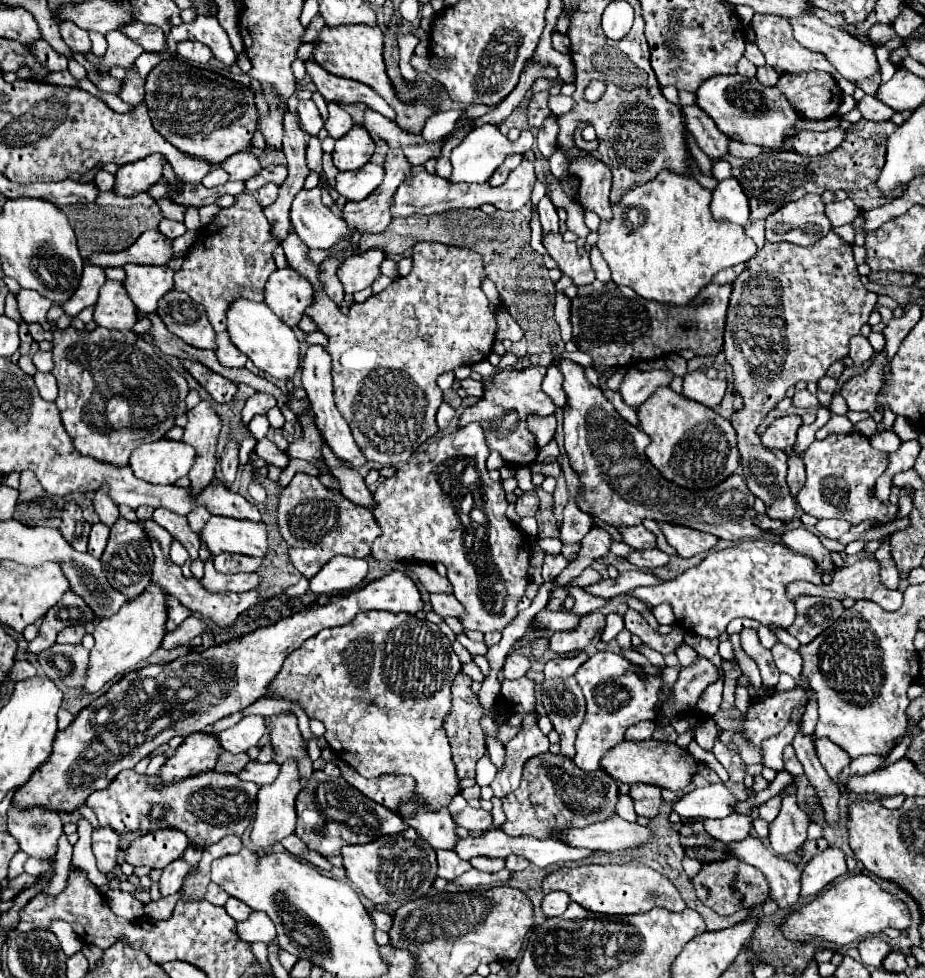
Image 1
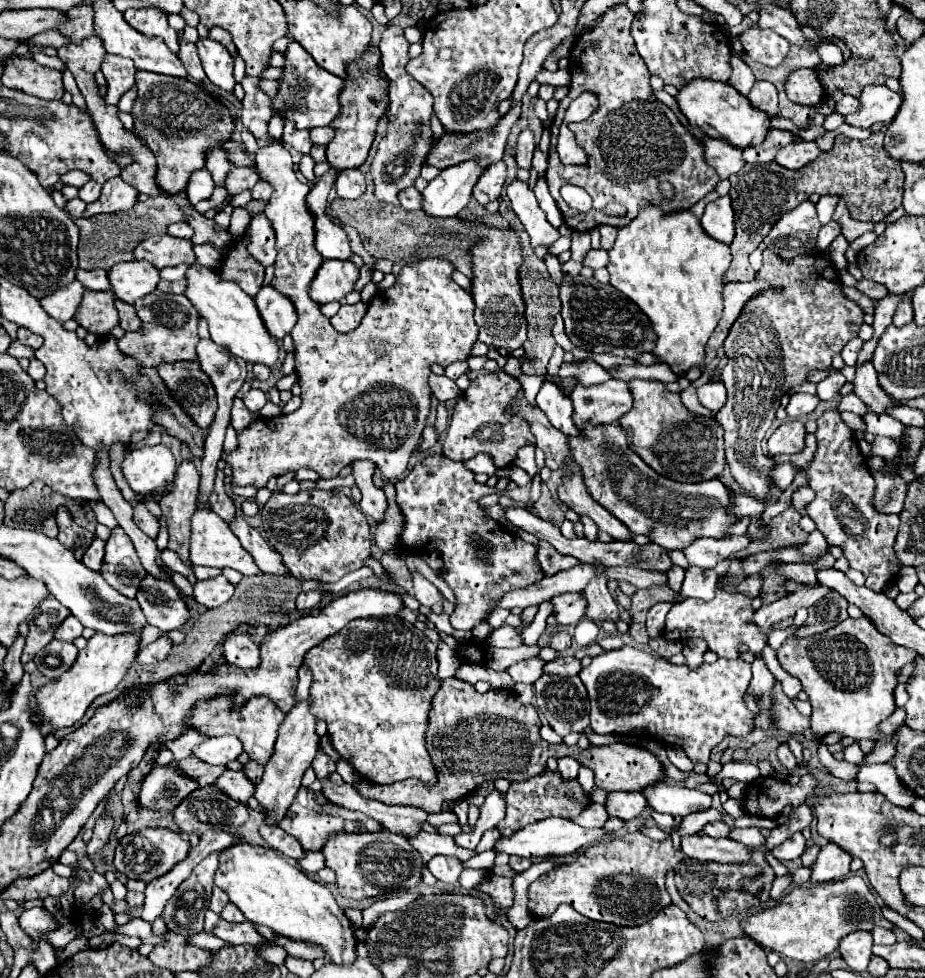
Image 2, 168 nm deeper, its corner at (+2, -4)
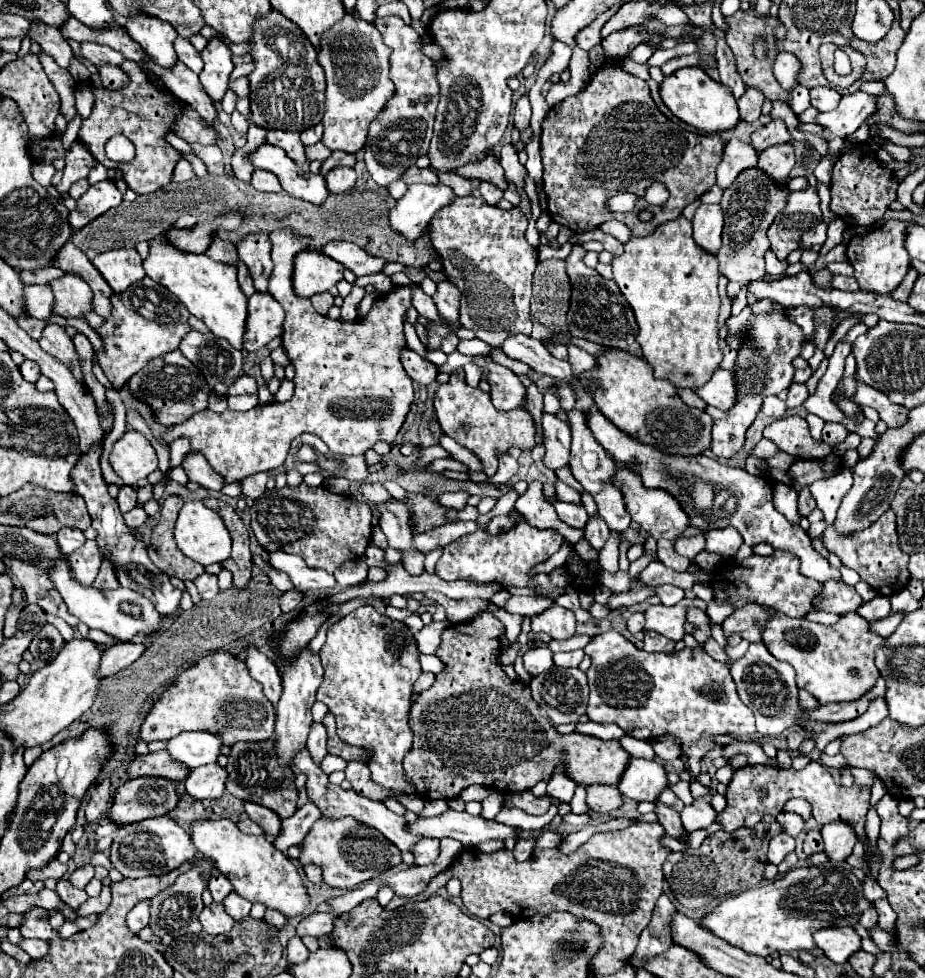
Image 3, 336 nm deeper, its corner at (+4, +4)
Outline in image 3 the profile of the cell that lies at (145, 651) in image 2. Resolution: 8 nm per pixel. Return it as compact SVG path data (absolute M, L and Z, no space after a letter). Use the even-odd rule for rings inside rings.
M119 642L107 648L101 658L101 678L131 666L143 652L145 652L145 644L133 644L133 642Z

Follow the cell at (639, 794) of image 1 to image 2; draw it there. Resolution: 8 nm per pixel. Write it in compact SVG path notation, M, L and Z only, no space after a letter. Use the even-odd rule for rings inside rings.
M609 792L605 808L609 816L617 816L621 820L633 820L645 812L647 804L641 792Z

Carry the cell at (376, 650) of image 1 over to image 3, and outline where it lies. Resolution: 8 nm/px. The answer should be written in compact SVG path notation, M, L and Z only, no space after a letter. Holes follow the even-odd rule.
M361 606L355 612L343 616L327 630L327 640L319 652L321 664L325 668L325 678L317 690L317 700L327 704L329 712L335 716L337 734L343 742L351 746L359 746L369 750L371 758L367 762L371 770L371 778L385 786L405 792L407 795L416 794L415 788L405 780L403 758L413 744L413 732L409 728L409 712L413 706L413 684L421 674L419 664L419 648L413 632L399 620L391 620L385 614L379 614L373 606Z

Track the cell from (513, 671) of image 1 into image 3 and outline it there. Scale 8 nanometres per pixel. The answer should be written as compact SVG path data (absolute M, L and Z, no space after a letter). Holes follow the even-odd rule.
M531 646L523 654L523 664L525 664L525 670L529 674L533 674L533 676L543 674L545 670L549 670L553 666L553 652L547 646L541 646L541 648Z

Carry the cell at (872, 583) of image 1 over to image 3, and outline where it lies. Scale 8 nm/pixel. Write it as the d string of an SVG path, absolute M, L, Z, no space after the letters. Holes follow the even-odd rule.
M747 604L739 608L735 614L731 614L721 626L725 636L737 632L749 642L761 642L761 634L765 630L765 622L771 620L775 612L769 612L765 606L759 604Z

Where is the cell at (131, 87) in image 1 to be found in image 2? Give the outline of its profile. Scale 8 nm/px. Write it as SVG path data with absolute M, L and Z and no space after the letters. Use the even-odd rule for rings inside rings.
M109 54L109 58L105 58L105 64L101 66L101 72L109 84L105 98L105 102L109 104L117 104L123 90L127 92L129 86L135 84L135 66L133 60L129 58L119 58Z

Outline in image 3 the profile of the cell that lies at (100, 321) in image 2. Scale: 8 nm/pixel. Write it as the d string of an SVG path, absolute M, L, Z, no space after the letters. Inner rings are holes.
M67 274L51 282L55 290L55 314L65 318L81 318L93 310L93 292L79 276Z

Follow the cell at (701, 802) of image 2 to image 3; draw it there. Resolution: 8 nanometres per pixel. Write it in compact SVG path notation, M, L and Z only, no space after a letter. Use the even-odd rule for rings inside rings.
M633 758L627 772L619 782L619 790L623 796L637 802L655 802L663 790L669 788L665 768L655 760Z

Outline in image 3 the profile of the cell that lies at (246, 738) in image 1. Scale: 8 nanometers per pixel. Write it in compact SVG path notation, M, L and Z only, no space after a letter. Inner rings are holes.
M183 732L167 742L171 758L183 762L189 768L217 762L221 754L221 738L211 732Z

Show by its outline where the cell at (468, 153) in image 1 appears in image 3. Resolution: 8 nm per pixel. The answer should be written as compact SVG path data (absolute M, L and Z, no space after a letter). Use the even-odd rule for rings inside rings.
M411 184L407 194L397 200L397 206L389 212L389 222L393 230L409 240L421 236L421 230L429 226L431 218L449 206L455 192L447 184Z

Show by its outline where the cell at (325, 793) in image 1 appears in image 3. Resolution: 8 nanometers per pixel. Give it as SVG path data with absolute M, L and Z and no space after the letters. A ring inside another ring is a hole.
M271 740L265 742L237 742L229 754L229 764L227 764L227 772L229 772L229 780L227 780L227 792L231 792L233 796L245 800L245 802L255 802L261 804L269 810L273 810L281 820L291 818L297 810L297 788L293 784L293 772L287 770L287 774L283 774L283 770L279 770L279 766L275 766L275 756L269 754L271 752Z

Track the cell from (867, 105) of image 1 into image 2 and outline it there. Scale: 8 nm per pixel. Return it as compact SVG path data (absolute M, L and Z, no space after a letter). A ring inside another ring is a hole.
M843 94L841 100L837 100L837 104L835 104L835 112L837 114L851 114L851 112L857 110L857 106L859 106L857 98L853 98L849 94Z

